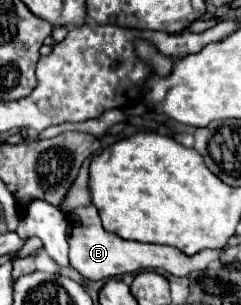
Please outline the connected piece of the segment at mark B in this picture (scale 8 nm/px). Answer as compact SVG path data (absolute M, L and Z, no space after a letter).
M95 205L77 207L67 215L69 227L67 227L67 241L69 241L69 261L71 267L77 269L85 279L99 281L99 279L111 279L123 273L135 273L135 271L147 271L147 269L163 269L175 277L191 275L193 271L203 271L215 265L217 255L221 251L201 251L201 255L181 255L181 251L165 245L149 245L149 243L129 243L113 233L105 233L101 227L99 213Z

